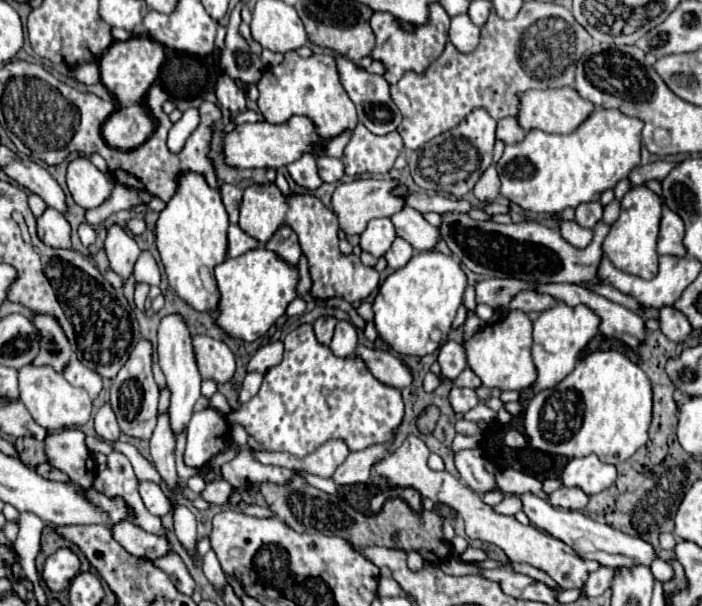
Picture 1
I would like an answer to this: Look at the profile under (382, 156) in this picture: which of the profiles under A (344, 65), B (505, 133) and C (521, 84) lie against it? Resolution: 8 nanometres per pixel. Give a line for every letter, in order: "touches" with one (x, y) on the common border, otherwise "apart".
A: touches (375, 132)
B: apart
C: touches (402, 139)

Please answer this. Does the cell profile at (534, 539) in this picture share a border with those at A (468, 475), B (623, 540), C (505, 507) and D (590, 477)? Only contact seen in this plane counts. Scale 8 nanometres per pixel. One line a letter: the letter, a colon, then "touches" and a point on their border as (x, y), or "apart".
A: touches (468, 486)
B: touches (565, 543)
C: touches (501, 514)
D: apart

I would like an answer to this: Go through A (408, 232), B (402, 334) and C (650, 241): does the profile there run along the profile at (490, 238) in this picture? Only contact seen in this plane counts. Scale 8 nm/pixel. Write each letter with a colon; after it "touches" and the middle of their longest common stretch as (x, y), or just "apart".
A: touches (440, 232)
B: touches (459, 261)
C: touches (603, 240)

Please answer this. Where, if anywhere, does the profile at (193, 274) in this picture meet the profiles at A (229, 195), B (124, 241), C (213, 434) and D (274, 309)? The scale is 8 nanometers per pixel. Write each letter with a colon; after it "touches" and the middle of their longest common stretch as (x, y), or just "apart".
A: touches (224, 205)
B: apart
C: apart
D: touches (217, 284)

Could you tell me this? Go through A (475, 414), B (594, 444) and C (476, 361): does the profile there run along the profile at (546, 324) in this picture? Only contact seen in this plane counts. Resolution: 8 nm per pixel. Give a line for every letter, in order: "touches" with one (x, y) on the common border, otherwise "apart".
A: apart
B: touches (557, 382)
C: touches (532, 357)

